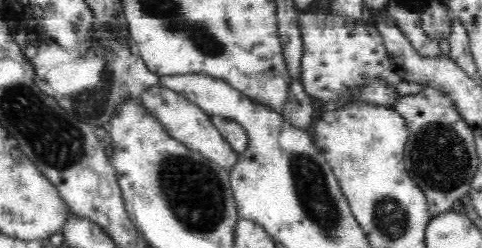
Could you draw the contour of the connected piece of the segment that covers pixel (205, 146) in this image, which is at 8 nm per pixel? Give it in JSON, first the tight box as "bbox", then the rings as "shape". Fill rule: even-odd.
{"bbox":[139,87,240,171],"shape":[[[163,87],[150,89],[150,92],[144,92],[139,98],[148,112],[158,117],[168,132],[176,140],[189,146],[192,151],[201,153],[227,171],[239,164],[240,154],[234,151],[231,142],[228,142],[228,139],[224,138],[223,134],[214,127],[211,116],[199,105],[188,101],[182,94]]]}

